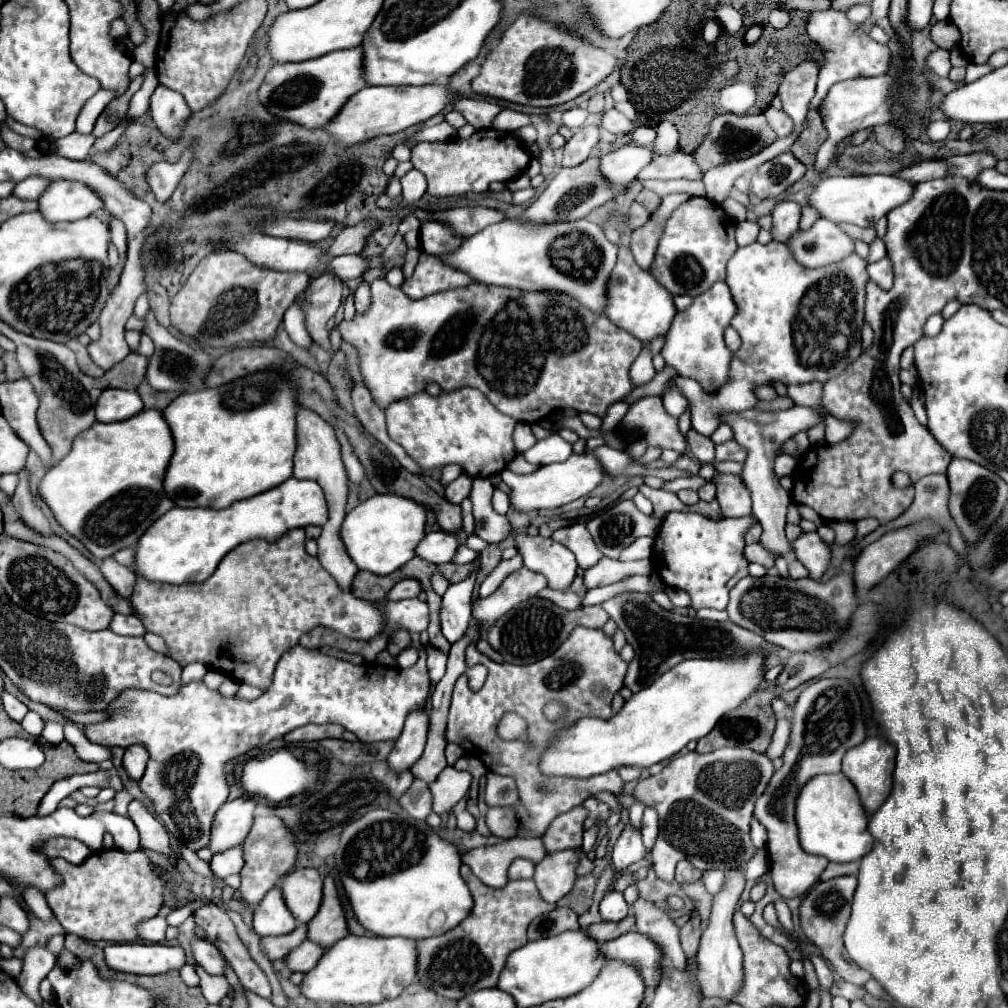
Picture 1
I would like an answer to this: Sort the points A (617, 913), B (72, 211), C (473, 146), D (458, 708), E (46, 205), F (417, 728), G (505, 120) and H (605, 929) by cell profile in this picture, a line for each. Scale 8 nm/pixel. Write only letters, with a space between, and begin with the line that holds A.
A
B E
C
D
F
G
H

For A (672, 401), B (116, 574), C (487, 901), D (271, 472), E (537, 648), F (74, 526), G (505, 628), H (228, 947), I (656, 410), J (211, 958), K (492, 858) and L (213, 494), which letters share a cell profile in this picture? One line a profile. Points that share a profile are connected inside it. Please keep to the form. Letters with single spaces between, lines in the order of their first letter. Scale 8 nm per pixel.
A
B
C
D L
E G
F
H
I
J
K

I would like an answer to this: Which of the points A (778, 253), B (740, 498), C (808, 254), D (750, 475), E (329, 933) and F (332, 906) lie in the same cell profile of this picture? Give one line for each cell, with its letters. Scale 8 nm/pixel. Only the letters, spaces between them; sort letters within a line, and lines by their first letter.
A
B
C
D
E F

